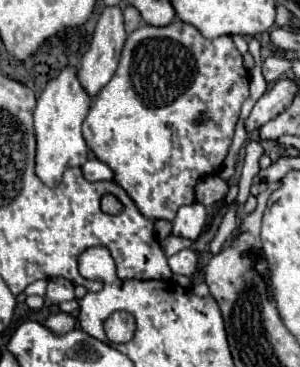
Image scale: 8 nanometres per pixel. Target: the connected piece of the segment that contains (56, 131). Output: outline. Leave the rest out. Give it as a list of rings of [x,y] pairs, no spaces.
[[[65,66],[55,78],[51,78],[41,92],[35,108],[35,136],[37,136],[37,166],[35,172],[47,186],[57,186],[63,178],[63,172],[71,166],[83,166],[89,148],[81,134],[81,124],[89,112],[91,96],[77,80],[77,70]]]

